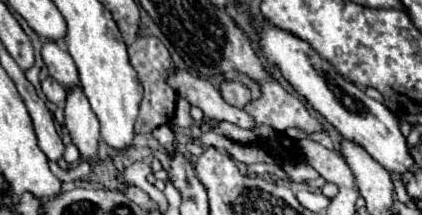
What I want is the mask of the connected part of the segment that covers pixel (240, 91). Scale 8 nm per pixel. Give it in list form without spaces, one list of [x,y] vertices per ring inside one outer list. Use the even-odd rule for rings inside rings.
[[[223,83],[221,85],[221,97],[227,103],[247,103],[249,101],[249,89],[241,83]]]

